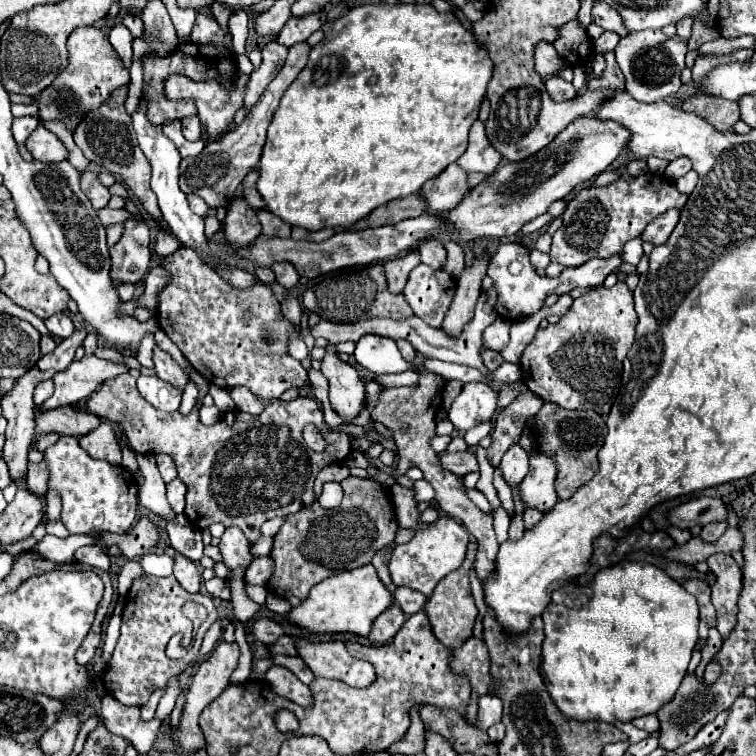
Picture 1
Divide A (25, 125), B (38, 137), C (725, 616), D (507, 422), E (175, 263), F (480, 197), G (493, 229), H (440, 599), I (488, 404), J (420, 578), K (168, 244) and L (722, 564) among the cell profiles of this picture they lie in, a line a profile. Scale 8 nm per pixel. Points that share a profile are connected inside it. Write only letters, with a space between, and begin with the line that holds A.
A
B
C L
D
E
F G
H
I
J
K

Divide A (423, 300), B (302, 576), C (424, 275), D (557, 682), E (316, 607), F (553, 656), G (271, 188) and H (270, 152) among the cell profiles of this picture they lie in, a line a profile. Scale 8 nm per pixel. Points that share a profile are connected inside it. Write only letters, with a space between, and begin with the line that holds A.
A C
B
D F
E
G H

